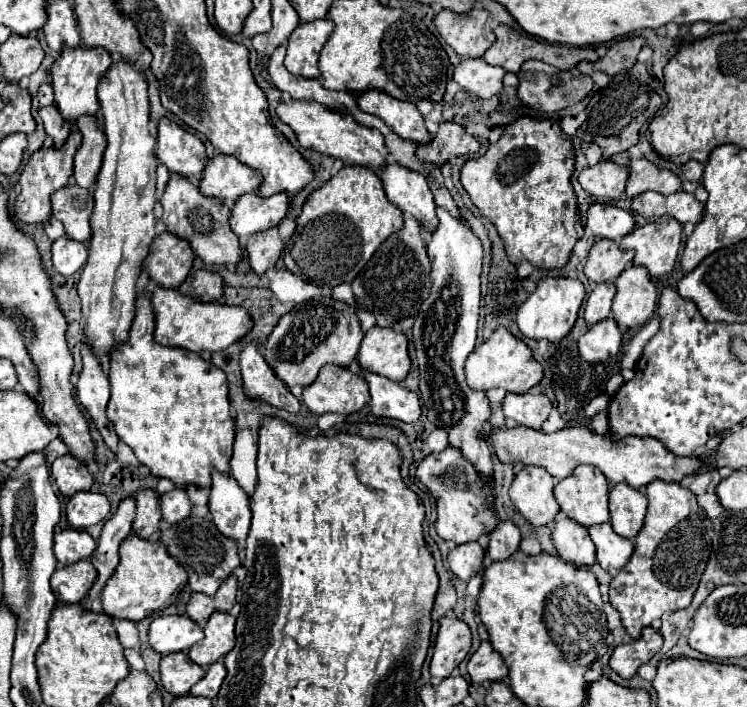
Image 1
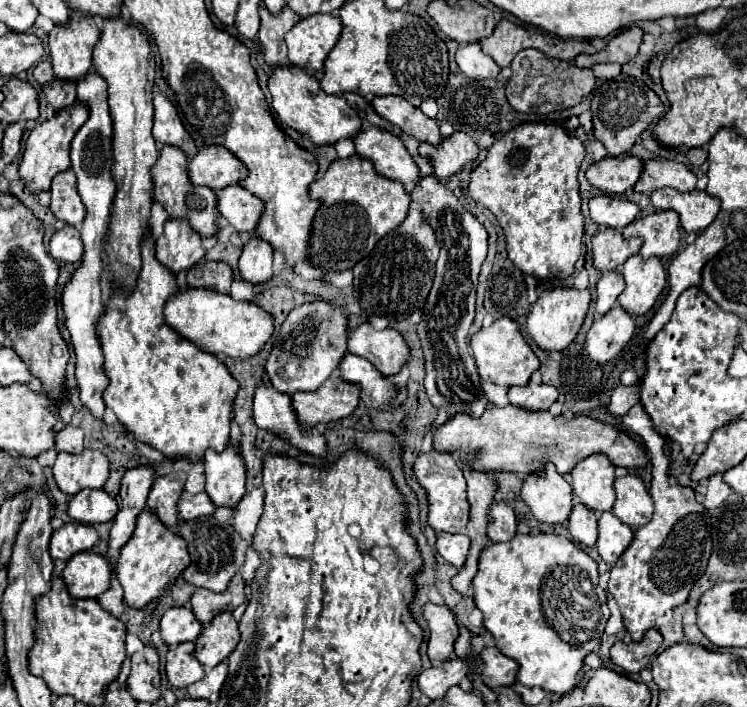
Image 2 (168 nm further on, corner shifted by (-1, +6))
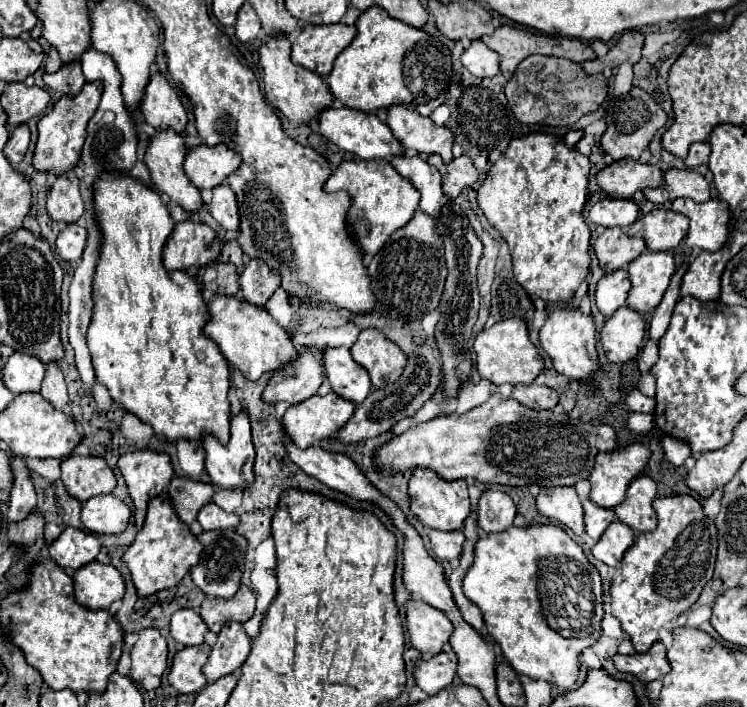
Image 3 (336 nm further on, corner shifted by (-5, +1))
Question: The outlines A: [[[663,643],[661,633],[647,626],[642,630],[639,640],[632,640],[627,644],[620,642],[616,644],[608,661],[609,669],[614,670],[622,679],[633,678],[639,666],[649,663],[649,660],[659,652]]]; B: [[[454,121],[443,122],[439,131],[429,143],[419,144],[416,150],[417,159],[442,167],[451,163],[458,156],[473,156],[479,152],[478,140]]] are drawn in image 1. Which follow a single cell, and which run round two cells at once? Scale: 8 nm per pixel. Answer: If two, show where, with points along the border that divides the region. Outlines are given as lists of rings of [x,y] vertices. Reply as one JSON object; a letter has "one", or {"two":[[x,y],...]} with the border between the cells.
{"A":"one","B":"one"}

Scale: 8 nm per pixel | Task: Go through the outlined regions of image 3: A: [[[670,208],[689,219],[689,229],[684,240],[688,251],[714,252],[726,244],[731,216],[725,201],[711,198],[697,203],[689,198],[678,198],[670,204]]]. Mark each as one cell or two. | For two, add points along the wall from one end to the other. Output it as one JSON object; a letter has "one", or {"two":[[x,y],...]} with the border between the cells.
{"A":"one"}

